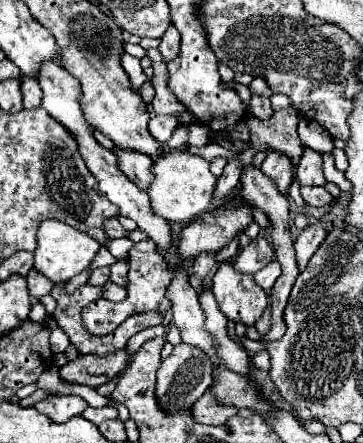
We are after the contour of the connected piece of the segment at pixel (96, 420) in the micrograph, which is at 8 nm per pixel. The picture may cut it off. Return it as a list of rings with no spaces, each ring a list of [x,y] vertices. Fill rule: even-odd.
[[[87,406],[87,408],[83,410],[81,416],[87,418],[89,422],[93,422],[93,424],[99,426],[101,422],[111,420],[111,418],[117,418],[119,414],[117,414],[117,410],[115,410],[113,406],[103,406],[103,408],[91,408],[91,406]]]

